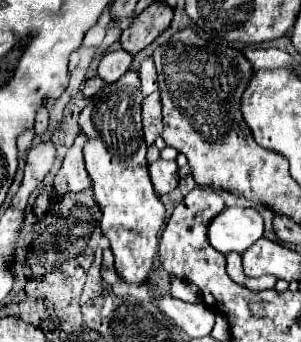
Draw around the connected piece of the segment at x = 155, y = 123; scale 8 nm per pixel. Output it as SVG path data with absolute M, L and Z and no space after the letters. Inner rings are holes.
M159 92L149 94L143 100L143 132L145 132L145 142L151 146L157 136L161 136L163 130L163 118L161 118L161 98Z

